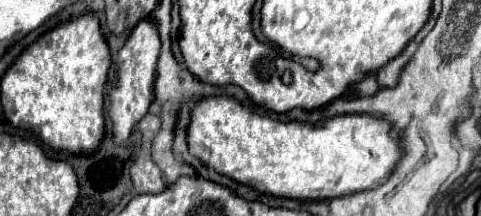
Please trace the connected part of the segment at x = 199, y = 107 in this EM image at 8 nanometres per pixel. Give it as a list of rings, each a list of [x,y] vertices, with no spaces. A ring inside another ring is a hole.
[[[233,96],[201,98],[193,104],[191,120],[187,126],[187,146],[189,152],[207,168],[213,168],[215,172],[229,176],[241,184],[247,184],[257,192],[293,200],[331,200],[379,186],[389,178],[403,154],[399,140],[391,134],[389,122],[377,116],[345,114],[329,118],[321,126],[305,122],[279,122],[269,120],[261,114],[253,114]]]

